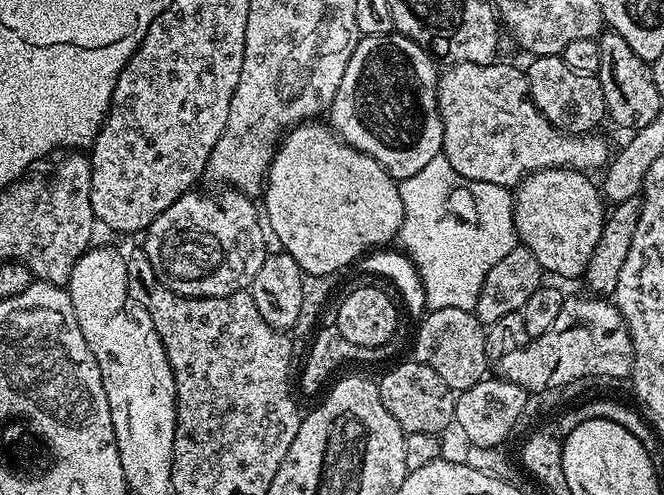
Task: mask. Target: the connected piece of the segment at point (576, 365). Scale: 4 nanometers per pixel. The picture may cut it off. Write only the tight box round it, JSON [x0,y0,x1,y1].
[498,295,632,394]

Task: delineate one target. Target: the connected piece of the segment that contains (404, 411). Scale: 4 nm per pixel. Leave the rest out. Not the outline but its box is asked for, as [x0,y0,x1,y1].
[378,358,457,434]

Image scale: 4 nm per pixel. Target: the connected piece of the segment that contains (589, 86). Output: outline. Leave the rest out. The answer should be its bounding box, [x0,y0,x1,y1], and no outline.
[526,55,606,134]

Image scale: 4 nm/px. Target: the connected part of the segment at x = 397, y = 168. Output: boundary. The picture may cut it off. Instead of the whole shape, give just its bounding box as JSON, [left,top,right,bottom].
[326,34,444,182]

